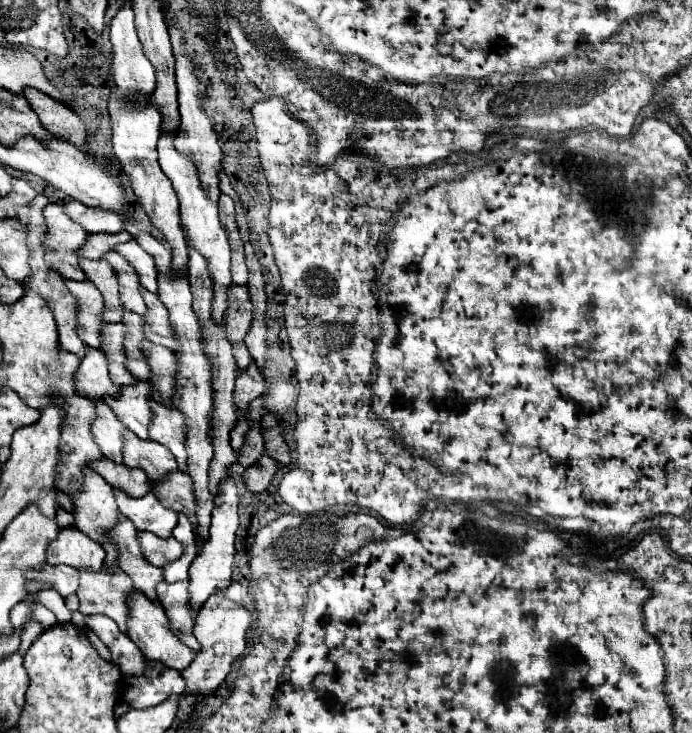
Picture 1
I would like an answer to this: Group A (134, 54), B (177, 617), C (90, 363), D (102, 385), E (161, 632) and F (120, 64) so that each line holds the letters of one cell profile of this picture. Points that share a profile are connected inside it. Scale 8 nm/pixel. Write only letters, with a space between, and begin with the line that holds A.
A F
B
C D
E

